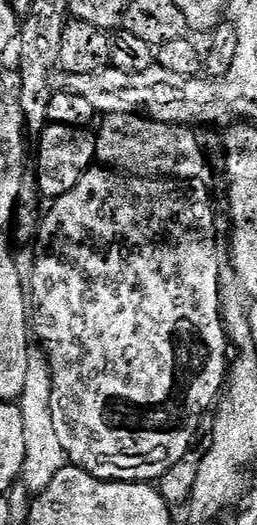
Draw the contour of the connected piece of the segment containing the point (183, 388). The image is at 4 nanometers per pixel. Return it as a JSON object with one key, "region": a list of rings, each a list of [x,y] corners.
{"region":[[[92,166],[87,169],[87,173],[73,186],[73,190],[66,192],[64,196],[54,197],[51,209],[47,212],[47,217],[41,220],[37,228],[37,235],[34,237],[35,261],[31,264],[31,280],[29,276],[29,324],[33,329],[33,336],[39,339],[42,355],[47,361],[47,366],[51,370],[51,382],[53,384],[53,398],[51,399],[51,409],[53,410],[53,430],[57,430],[57,438],[63,447],[63,455],[72,465],[83,468],[96,478],[107,481],[146,481],[155,482],[173,462],[181,462],[185,454],[196,443],[195,435],[199,432],[199,423],[203,420],[203,415],[216,403],[221,389],[225,384],[225,375],[229,367],[229,341],[227,334],[223,330],[223,318],[219,306],[219,248],[215,245],[215,208],[211,205],[211,196],[207,193],[207,188],[203,185],[202,179],[197,180],[176,180],[174,178],[148,178],[145,176],[132,176],[124,174],[118,170],[112,170],[107,166]]]}

